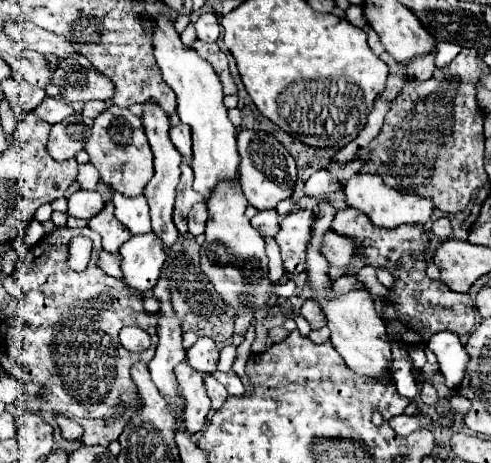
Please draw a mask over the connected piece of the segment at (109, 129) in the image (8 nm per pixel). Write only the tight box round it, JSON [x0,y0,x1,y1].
[85,105,153,195]

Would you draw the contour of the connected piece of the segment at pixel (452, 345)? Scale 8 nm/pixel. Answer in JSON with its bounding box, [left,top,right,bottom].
[427,331,469,389]

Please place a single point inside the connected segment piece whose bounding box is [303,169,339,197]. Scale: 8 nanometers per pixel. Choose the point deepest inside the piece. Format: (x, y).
(319, 182)

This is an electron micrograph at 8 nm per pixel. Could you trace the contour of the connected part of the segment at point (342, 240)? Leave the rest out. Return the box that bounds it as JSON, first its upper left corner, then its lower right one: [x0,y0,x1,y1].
[325,233,355,267]

